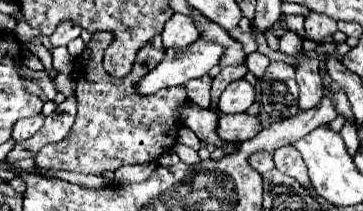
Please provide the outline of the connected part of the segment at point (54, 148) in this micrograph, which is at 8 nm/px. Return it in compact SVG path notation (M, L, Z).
M110 32L94 33L86 49L74 59L72 77L76 81L74 95L78 99L76 123L62 141L46 145L38 151L38 167L100 175L104 171L116 171L124 165L150 163L166 153L176 141L176 133L182 127L178 105L186 101L186 89L170 87L156 91L154 95L138 95L138 91L134 91L134 83L138 83L146 71L152 71L162 61L164 47L160 35L142 47L142 51L138 51L134 69L122 79L110 77L102 67L102 55L113 40L114 36Z

